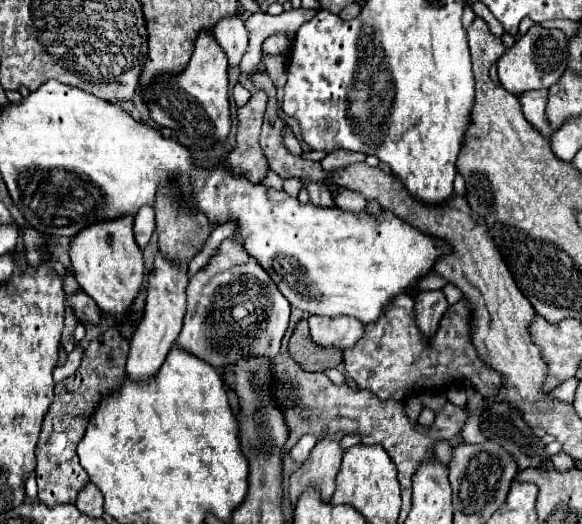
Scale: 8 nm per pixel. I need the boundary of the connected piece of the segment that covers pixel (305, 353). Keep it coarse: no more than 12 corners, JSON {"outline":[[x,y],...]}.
{"outline":[[303,318],[289,338],[289,356],[307,372],[343,362],[337,348],[311,342]]}

